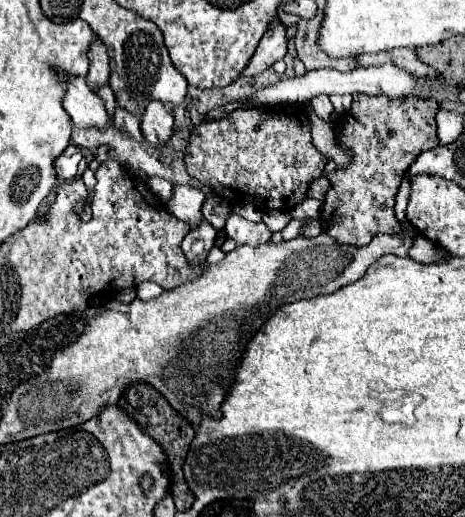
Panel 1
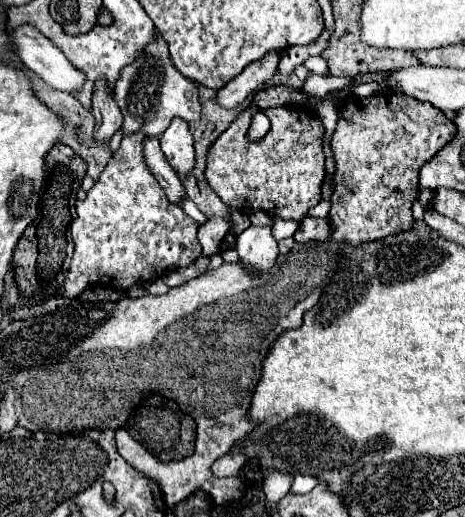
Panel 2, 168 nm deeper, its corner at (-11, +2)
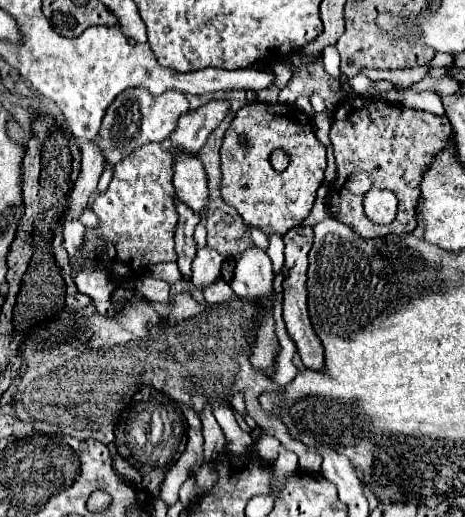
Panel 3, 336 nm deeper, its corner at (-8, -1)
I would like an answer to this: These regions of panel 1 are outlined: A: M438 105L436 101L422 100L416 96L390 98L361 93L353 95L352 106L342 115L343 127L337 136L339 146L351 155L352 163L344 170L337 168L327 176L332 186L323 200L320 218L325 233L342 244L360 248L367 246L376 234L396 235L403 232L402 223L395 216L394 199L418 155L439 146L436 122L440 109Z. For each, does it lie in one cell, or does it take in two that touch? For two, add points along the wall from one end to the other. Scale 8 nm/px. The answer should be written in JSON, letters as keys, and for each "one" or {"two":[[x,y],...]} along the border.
{"A":"one"}

